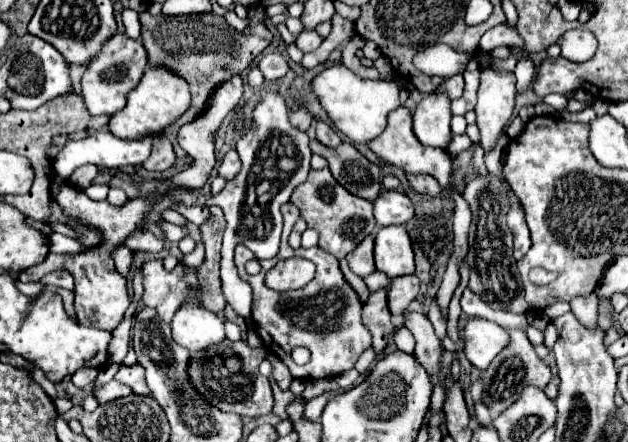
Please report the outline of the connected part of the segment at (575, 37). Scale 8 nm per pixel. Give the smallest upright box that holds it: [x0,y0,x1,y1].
[558,30,596,62]

